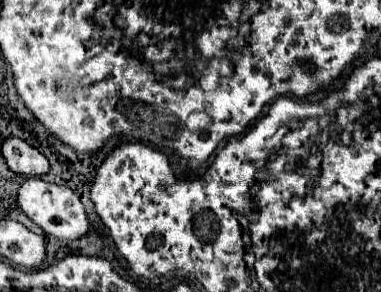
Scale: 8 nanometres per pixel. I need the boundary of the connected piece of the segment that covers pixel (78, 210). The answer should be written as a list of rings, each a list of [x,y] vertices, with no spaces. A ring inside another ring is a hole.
[[[27,178],[17,190],[17,204],[37,226],[41,226],[47,234],[51,234],[59,240],[77,240],[89,228],[85,208],[81,204],[79,196],[67,186],[43,182],[41,178]]]

